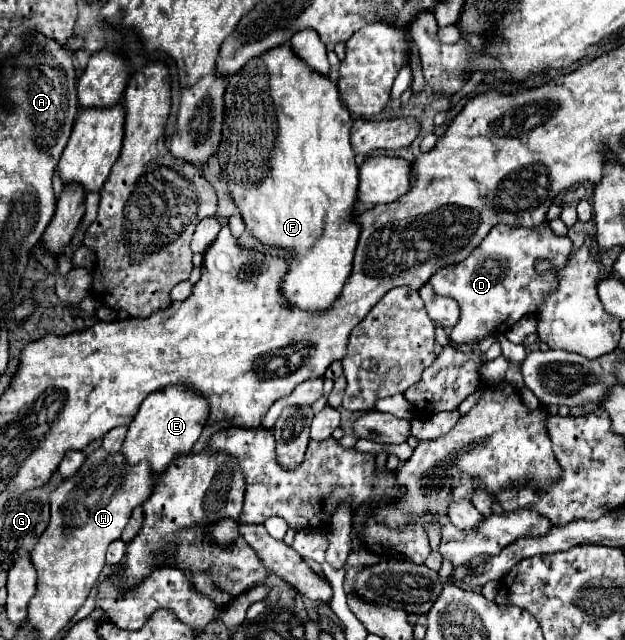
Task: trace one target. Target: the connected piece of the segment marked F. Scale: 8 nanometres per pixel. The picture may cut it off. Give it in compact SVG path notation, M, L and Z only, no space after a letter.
M288 43L252 59L232 75L226 87L224 129L218 147L222 177L252 237L262 245L278 247L286 253L288 271L280 291L284 301L304 311L320 313L330 309L352 271L354 249L360 235L360 225L354 219L360 175L350 147L352 123L354 119L342 105L336 85L328 77L312 73L312 69L292 53Z

